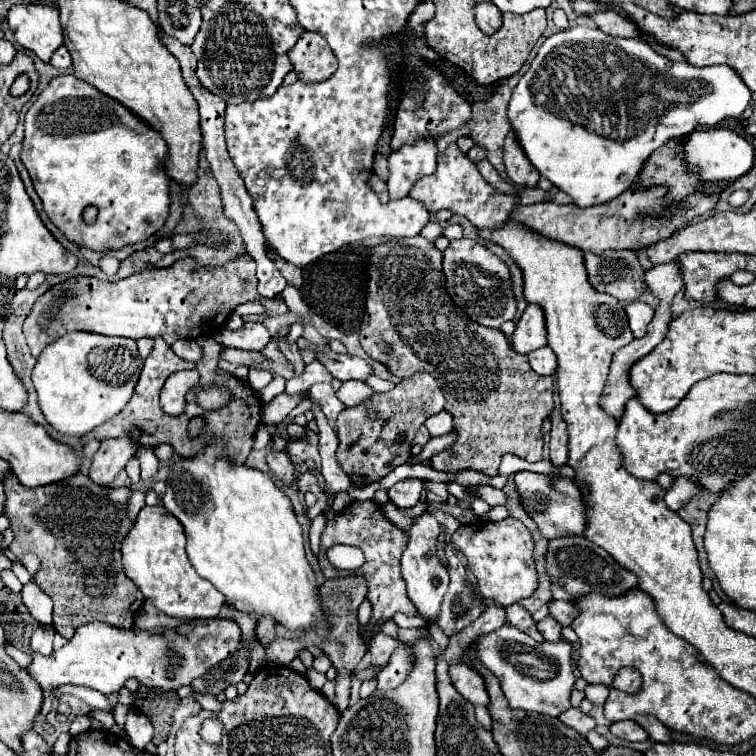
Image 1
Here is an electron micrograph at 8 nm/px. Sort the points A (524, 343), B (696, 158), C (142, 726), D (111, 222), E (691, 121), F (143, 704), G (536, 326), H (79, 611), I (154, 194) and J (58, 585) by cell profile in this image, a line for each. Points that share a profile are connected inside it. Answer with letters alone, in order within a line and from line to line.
A G
B
C
D I
E
F
H J

